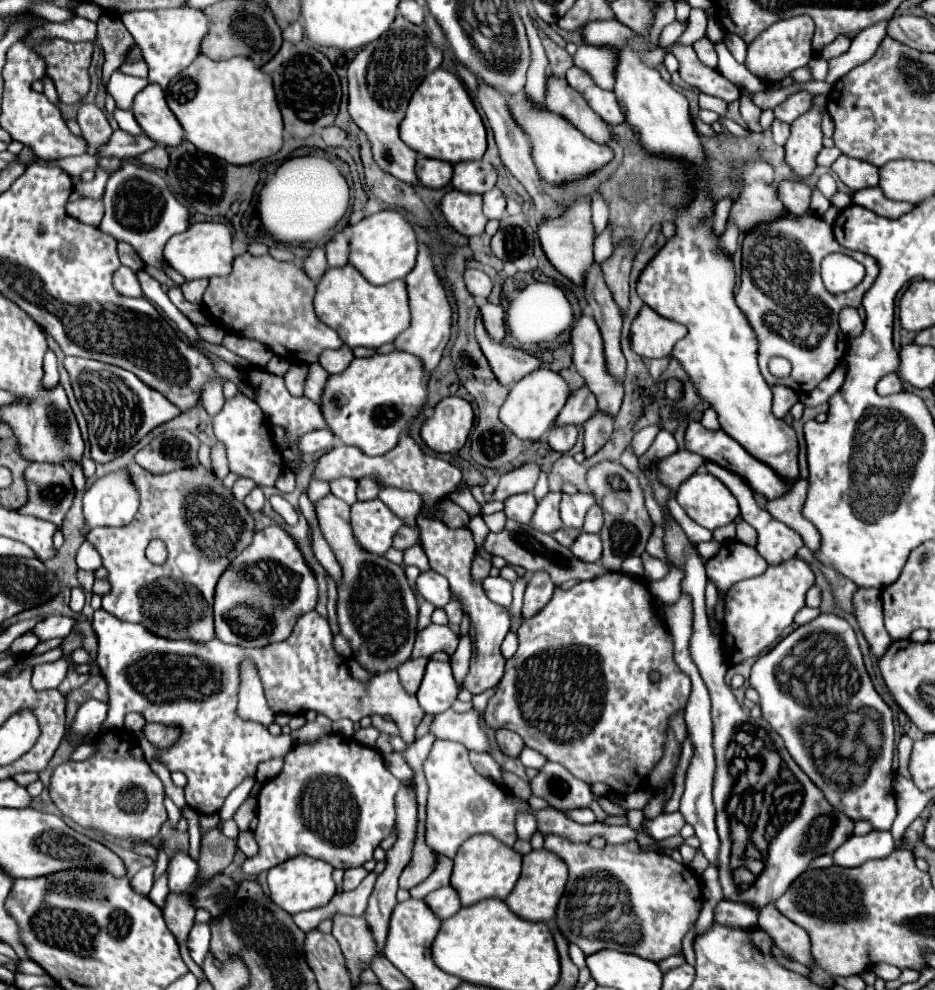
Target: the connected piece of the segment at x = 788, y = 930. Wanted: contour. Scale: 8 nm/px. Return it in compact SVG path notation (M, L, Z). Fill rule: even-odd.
M768 904L766 908L760 910L758 924L762 930L766 930L774 938L780 950L784 950L794 960L806 966L814 966L814 958L810 952L810 938L806 930L802 930L792 920L788 920L784 914L780 914L774 904Z

